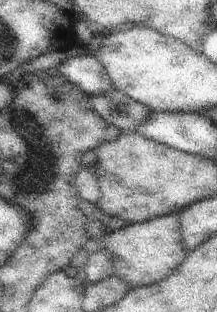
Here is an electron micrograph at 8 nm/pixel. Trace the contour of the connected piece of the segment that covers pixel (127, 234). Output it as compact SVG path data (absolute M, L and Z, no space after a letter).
M165 215L140 223L130 223L119 230L106 234L102 239L112 264L114 273L126 280L132 288L147 286L166 280L184 262L188 254L182 238L182 226L176 215Z

